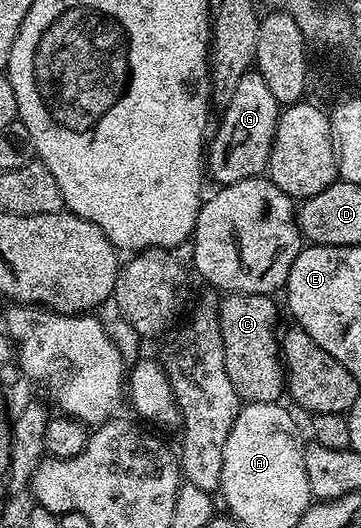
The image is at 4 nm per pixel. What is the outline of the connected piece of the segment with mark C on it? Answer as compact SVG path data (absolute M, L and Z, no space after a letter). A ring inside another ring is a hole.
M226 292L219 301L227 375L231 375L231 383L245 403L277 403L287 389L277 329L277 305L273 300L268 293Z

